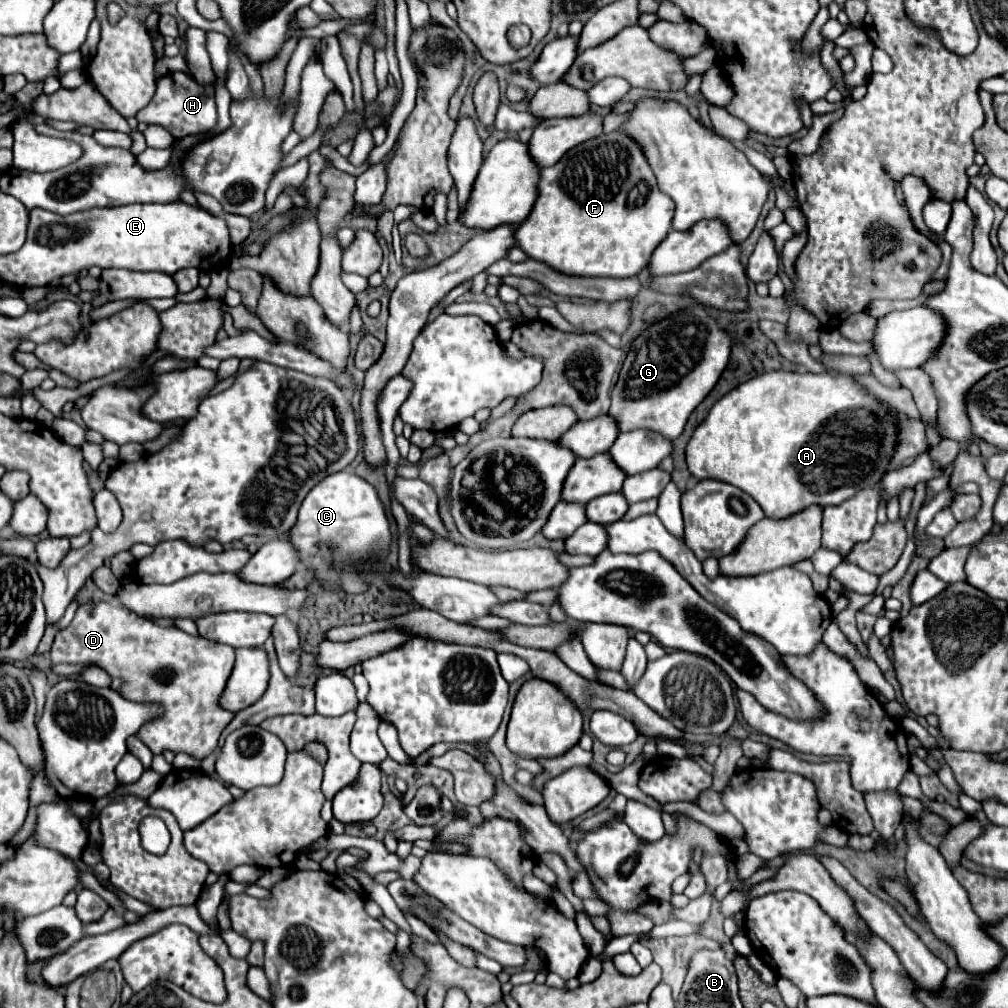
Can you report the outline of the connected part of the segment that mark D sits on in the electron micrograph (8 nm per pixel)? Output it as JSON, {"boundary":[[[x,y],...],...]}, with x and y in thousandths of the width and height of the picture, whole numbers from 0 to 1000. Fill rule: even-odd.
{"boundary":[[[116,596],[96,598],[96,600],[78,600],[70,620],[57,628],[55,638],[51,642],[51,656],[98,660],[110,672],[118,672],[124,676],[122,682],[118,684],[122,691],[138,697],[162,699],[162,711],[156,711],[154,715],[146,715],[146,719],[142,719],[142,723],[138,723],[136,727],[152,747],[162,747],[164,743],[170,743],[174,747],[184,745],[195,753],[203,753],[213,745],[219,725],[231,713],[231,707],[217,703],[215,693],[229,670],[229,664],[233,658],[233,644],[201,632],[191,632],[176,622],[154,620],[152,616],[136,612]]]}

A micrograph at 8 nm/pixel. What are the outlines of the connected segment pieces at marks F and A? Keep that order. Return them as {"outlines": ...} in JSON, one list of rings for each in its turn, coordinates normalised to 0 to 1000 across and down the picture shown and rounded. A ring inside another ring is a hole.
{"outlines":[[[[608,130],[564,148],[549,166],[535,172],[533,197],[525,215],[511,227],[511,241],[527,257],[547,263],[551,269],[574,275],[628,275],[646,259],[646,251],[666,225],[670,203],[652,188],[650,174],[636,146],[620,132]]],[[[761,368],[735,380],[705,404],[699,418],[688,428],[680,451],[684,469],[689,475],[711,475],[729,481],[743,489],[763,515],[779,515],[805,501],[832,501],[852,485],[866,483],[868,473],[872,477],[884,457],[888,438],[890,426],[884,414],[846,374]]]]}

